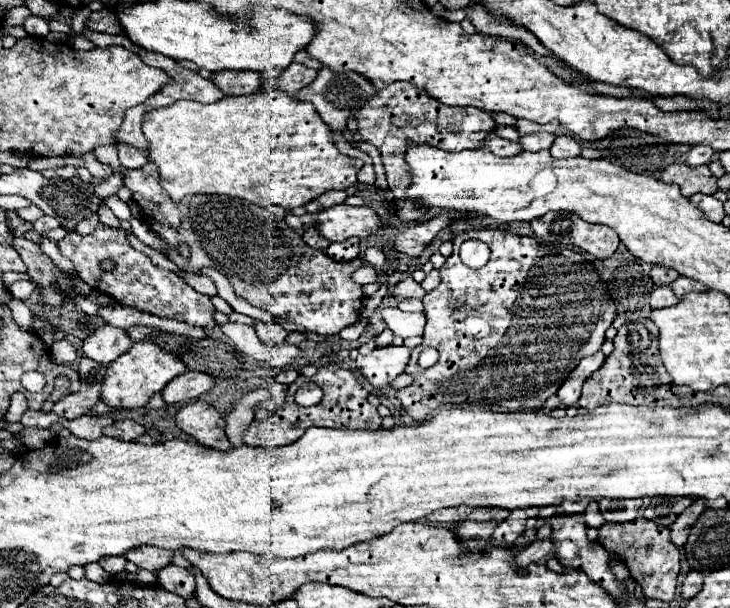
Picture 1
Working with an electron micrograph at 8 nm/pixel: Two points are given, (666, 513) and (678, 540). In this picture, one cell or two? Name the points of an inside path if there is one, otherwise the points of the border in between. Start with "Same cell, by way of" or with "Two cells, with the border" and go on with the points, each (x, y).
Two cells, with the border (669, 527), (678, 518), (678, 515), (681, 514), (681, 512), (685, 510), (685, 508), (688, 508), (690, 506), (690, 503), (692, 503), (693, 498)

